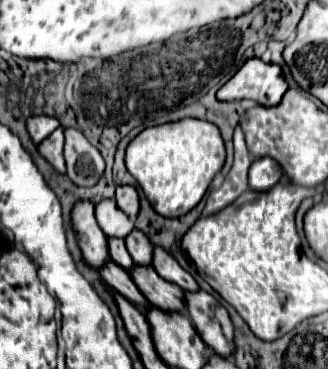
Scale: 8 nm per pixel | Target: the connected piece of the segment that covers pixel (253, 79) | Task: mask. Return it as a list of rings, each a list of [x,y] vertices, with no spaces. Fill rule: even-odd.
[[[254,57],[248,59],[240,71],[218,89],[218,101],[240,101],[252,99],[260,105],[276,105],[280,103],[288,83],[282,77],[282,69],[274,63],[264,63]]]

